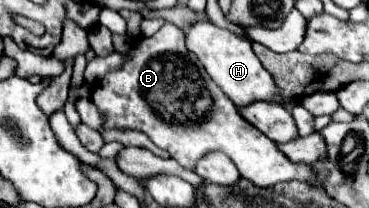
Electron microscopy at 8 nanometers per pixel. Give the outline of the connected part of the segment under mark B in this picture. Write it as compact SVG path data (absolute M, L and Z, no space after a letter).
M165 23L153 37L141 37L135 43L131 61L123 69L107 73L91 93L91 101L97 105L103 117L103 129L139 129L149 135L149 139L163 151L167 151L181 167L191 169L195 163L211 151L225 153L239 169L243 179L249 179L257 187L273 187L283 181L305 181L307 185L323 187L319 173L305 163L293 163L283 151L277 149L277 143L265 137L249 121L241 119L237 105L213 83L209 73L201 67L201 61L185 47L185 33L173 23Z

